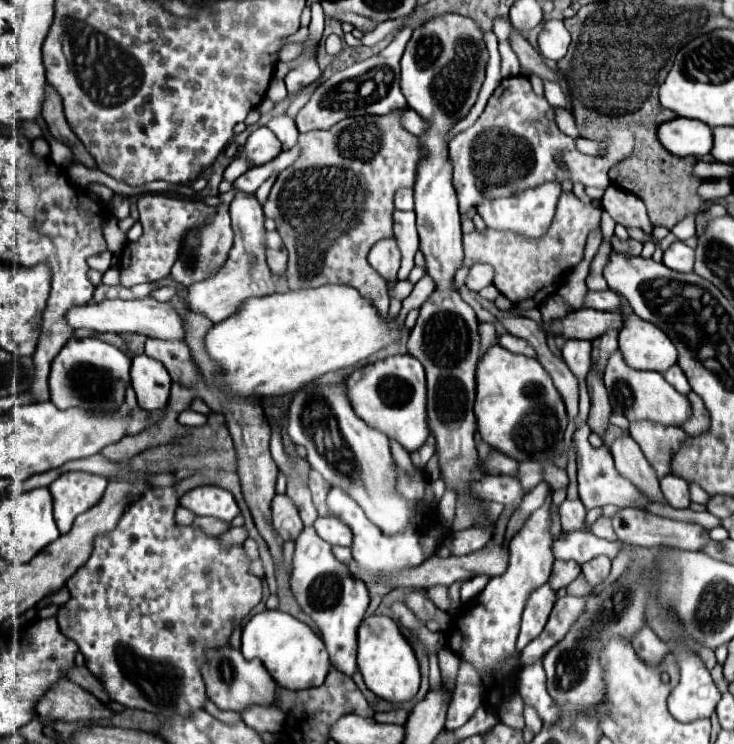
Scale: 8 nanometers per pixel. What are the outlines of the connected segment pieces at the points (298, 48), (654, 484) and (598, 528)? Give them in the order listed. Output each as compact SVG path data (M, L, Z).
M286 43L280 51L280 61L292 61L296 59L304 49L304 43Z
M630 435L616 439L610 445L610 453L612 453L614 465L622 477L630 479L648 499L654 499L656 503L666 503L666 499L660 491L660 485L658 485L656 471L652 469L652 465L644 457L642 449Z
M600 517L600 519L598 519L590 529L592 529L592 533L594 533L596 537L608 539L608 541L614 541L614 539L616 539L614 529L612 529L612 523L610 523L608 517Z

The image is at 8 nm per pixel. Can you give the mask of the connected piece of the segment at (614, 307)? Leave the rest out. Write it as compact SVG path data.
M606 289L606 291L588 291L584 307L592 307L598 311L620 311L622 299L618 293Z

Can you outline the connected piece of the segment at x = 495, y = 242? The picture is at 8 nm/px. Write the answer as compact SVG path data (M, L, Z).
M562 193L556 217L544 237L526 239L510 231L494 229L486 229L484 233L472 231L470 235L464 235L464 265L472 267L472 263L488 263L496 267L496 289L514 305L520 305L522 309L534 309L546 297L556 293L562 273L574 269L582 261L588 233L600 227L600 211L602 209L594 207L592 203L580 203L574 193Z

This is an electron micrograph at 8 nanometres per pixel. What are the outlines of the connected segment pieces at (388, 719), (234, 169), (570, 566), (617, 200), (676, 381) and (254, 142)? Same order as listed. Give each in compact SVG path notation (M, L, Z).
M394 709L394 711L386 711L386 713L376 713L374 719L378 723L398 723L398 725L404 725L406 719L408 719L408 711Z
M236 155L236 157L234 157L234 161L226 167L226 171L224 171L224 179L232 183L234 179L238 179L238 177L240 177L246 169L250 169L250 167L252 167L252 163L246 163L240 155Z
M554 561L554 569L552 569L552 575L550 575L548 583L552 585L554 591L558 591L562 587L568 587L568 583L572 583L578 575L580 575L580 565L578 563Z
M610 185L602 197L602 207L610 213L610 217L628 227L640 227L646 235L652 233L652 223L646 215L646 205L642 199L638 199L634 193L628 193L624 189L618 189L616 185Z
M672 365L666 373L664 373L664 379L674 387L674 389L678 389L682 395L688 395L692 389L690 389L690 385L688 385L688 381L686 381L686 377L684 377L684 373L682 373L682 369L678 367L678 365Z
M260 127L248 137L246 145L240 149L240 155L252 161L254 165L264 165L272 161L280 151L282 149L278 137L268 127Z

